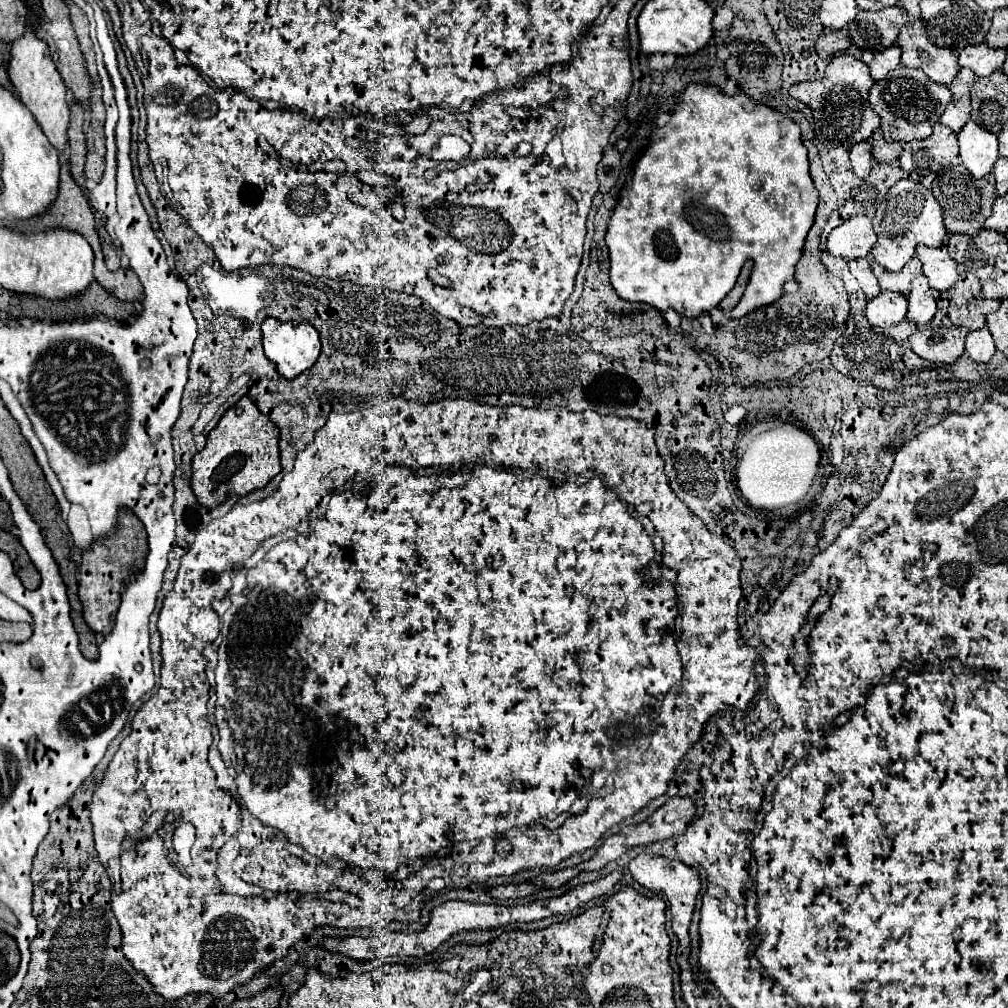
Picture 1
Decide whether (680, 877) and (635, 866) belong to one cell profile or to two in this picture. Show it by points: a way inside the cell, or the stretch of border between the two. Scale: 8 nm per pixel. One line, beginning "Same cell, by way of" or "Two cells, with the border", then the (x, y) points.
Same cell, by way of (657, 878)

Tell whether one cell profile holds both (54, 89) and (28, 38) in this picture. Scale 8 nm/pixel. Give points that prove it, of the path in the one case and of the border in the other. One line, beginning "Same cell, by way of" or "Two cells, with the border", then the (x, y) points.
Same cell, by way of (37, 66)

